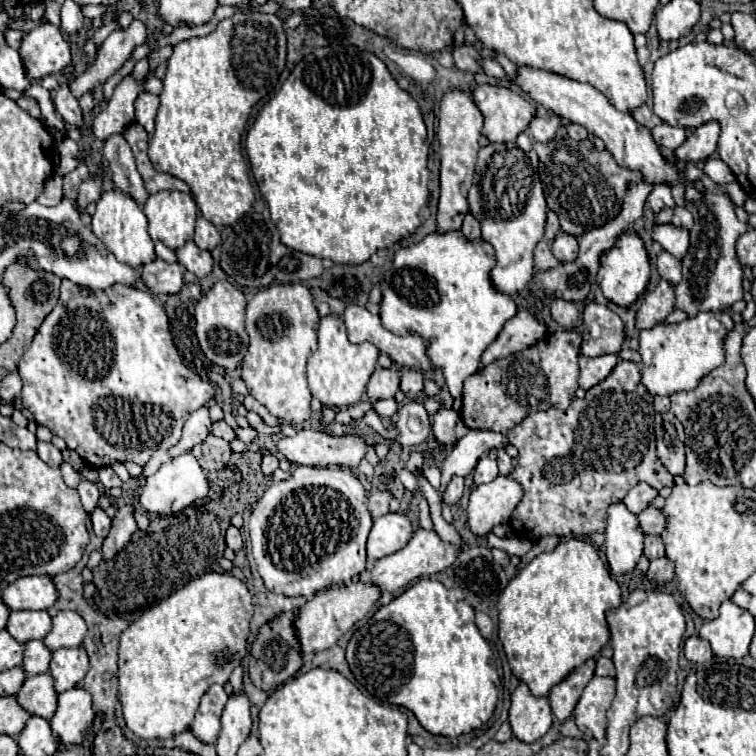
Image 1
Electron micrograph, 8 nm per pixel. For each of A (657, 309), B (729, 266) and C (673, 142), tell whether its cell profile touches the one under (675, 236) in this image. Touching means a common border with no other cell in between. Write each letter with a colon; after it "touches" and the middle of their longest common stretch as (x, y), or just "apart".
A: apart
B: touches (688, 245)
C: apart

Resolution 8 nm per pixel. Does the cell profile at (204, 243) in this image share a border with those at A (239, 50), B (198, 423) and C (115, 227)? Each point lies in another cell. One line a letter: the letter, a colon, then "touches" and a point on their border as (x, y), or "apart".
A: touches (210, 221)
B: apart
C: apart

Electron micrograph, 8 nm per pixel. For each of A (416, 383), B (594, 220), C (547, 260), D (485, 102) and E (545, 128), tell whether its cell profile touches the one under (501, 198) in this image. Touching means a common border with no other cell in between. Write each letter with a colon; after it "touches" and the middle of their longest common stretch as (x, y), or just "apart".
A: apart
B: touches (539, 176)
C: touches (533, 253)
D: touches (508, 141)
E: touches (530, 135)

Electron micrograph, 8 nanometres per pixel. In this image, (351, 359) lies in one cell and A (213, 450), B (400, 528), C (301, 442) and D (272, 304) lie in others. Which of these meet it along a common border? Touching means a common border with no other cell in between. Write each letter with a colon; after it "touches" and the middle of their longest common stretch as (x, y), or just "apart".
A: apart
B: apart
C: apart
D: touches (309, 358)

